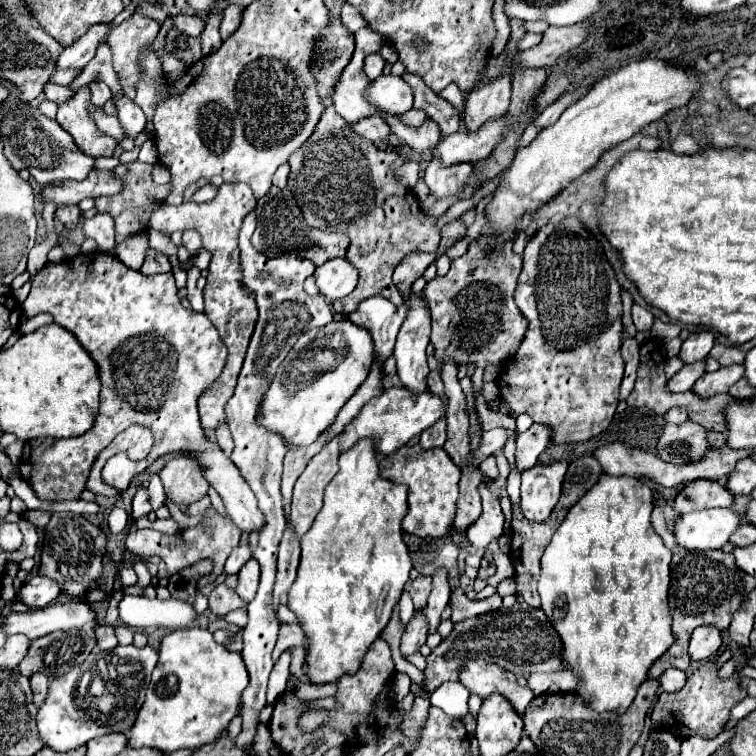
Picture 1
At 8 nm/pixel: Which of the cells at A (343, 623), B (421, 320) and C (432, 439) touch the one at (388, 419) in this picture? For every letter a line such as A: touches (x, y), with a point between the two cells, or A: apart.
A: touches (362, 439)
B: touches (412, 389)
C: touches (431, 425)

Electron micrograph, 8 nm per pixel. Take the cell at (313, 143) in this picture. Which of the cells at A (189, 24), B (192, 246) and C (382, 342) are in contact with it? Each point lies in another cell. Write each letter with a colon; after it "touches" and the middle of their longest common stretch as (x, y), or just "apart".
A: apart
B: apart
C: touches (381, 297)

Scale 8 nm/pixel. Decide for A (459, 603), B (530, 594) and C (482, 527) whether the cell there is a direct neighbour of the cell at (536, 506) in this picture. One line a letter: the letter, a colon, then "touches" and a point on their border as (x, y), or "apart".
A: apart
B: touches (533, 520)
C: apart

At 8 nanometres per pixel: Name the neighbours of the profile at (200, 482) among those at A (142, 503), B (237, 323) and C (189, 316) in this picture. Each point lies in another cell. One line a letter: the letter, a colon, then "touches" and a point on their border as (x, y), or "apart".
A: apart
B: apart
C: touches (198, 462)

